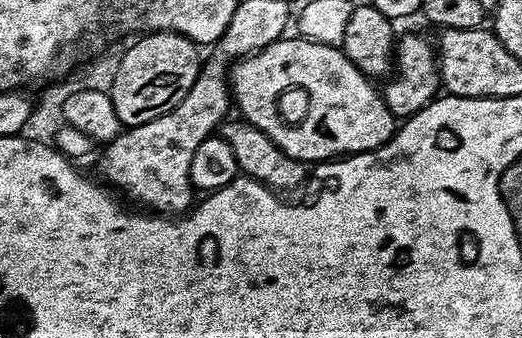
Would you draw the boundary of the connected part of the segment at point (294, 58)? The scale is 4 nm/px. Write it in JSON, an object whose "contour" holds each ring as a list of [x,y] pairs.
{"contour":[[[285,36],[279,42],[263,46],[255,54],[237,61],[230,70],[230,94],[235,109],[237,106],[244,113],[241,114],[243,121],[266,132],[288,158],[297,158],[305,164],[319,164],[376,150],[392,139],[398,129],[398,119],[384,103],[383,93],[371,84],[368,75],[347,58],[339,45],[327,46],[301,36]]]}

